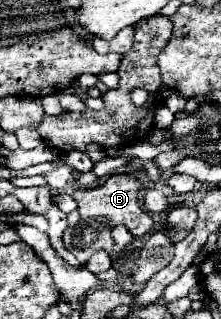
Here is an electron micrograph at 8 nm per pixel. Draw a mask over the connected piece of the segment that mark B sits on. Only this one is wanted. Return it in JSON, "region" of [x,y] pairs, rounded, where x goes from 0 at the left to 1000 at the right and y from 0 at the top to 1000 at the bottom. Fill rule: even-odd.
{"region":[[[552,539],[552,545],[507,545],[462,583],[443,589],[407,589],[407,596],[344,596],[335,627],[353,639],[353,665],[362,665],[362,696],[326,715],[308,715],[308,727],[344,727],[344,734],[290,734],[290,771],[371,821],[389,828],[398,809],[443,790],[443,784],[480,784],[507,790],[516,777],[516,746],[507,746],[507,715],[534,702],[561,702],[588,734],[606,746],[643,746],[661,740],[697,696],[688,677],[643,652],[643,571],[588,545],[588,539]]]}

